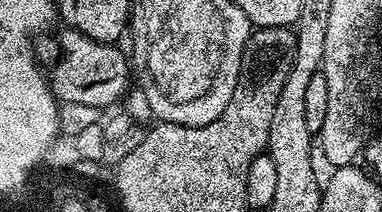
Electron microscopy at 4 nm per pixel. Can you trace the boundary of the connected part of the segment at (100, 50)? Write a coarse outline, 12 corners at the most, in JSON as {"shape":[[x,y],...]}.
{"shape":[[63,28],[51,93],[103,110],[132,85],[126,56]]}

